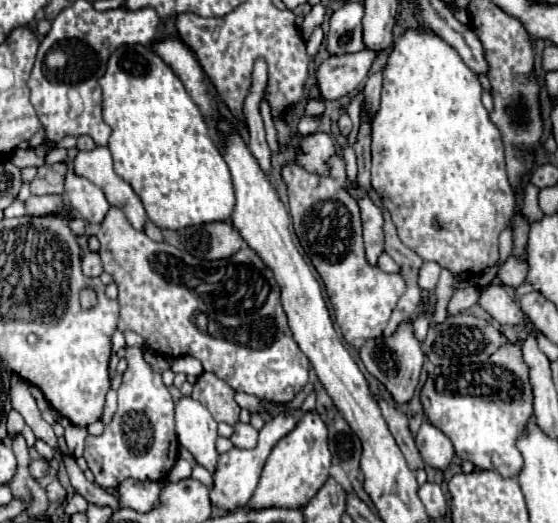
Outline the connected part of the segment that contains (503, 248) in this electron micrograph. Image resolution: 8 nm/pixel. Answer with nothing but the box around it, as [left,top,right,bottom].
[499,225,513,265]

